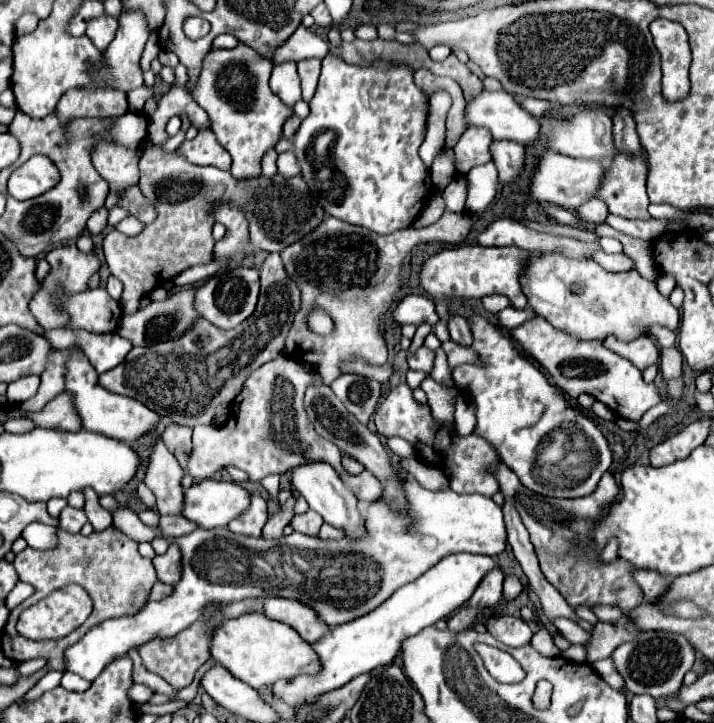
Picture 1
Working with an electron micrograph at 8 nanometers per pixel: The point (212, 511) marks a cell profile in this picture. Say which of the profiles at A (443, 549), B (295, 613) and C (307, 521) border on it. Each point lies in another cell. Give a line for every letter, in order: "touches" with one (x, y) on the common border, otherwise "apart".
A: touches (212, 528)
B: apart
C: apart

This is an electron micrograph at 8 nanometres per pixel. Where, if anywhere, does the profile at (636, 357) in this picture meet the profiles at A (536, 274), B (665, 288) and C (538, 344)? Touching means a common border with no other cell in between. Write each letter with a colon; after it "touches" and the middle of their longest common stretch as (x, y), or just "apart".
A: touches (623, 341)
B: apart
C: touches (621, 356)

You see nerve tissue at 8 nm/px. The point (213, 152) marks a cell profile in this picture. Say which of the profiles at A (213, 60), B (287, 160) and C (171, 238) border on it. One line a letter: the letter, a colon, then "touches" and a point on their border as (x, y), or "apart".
A: touches (223, 147)
B: apart
C: touches (200, 164)

